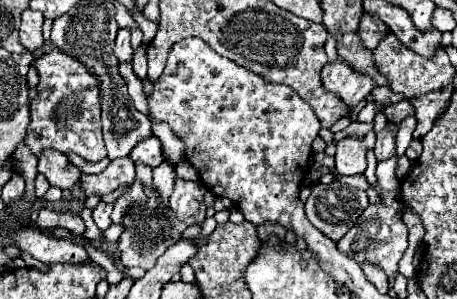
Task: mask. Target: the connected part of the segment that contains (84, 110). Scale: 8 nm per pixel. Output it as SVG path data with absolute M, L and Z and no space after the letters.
M58 49L42 55L34 61L38 67L40 83L38 95L30 103L32 123L28 127L26 145L30 151L40 157L42 151L54 149L60 153L76 153L88 163L98 163L106 157L102 141L102 123L100 123L100 89L98 79L88 73L88 69L74 57L60 53Z

